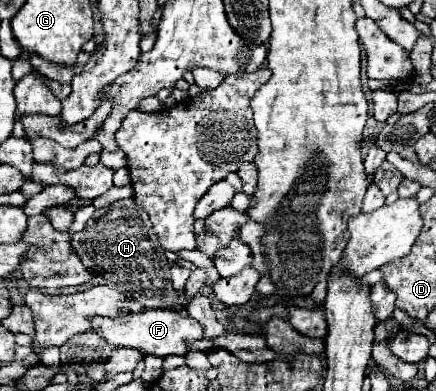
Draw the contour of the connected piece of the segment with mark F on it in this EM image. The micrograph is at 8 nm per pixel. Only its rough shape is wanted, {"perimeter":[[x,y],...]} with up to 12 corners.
{"perimeter":[[172,309],[128,319],[94,317],[92,331],[114,347],[184,355],[202,325]]}

